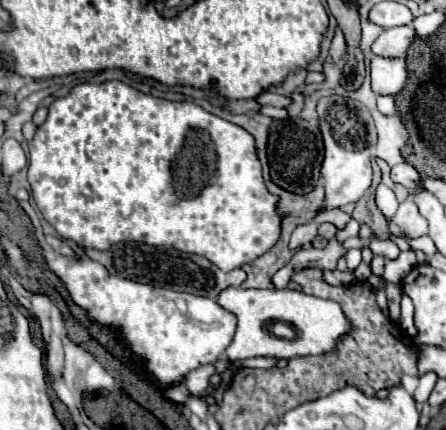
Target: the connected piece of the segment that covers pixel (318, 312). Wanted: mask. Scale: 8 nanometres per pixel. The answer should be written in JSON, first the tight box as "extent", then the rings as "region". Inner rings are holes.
{"extent":[218,287,350,363],"region":[[[228,287],[218,295],[218,305],[226,311],[234,313],[238,319],[236,335],[232,343],[226,347],[226,357],[234,363],[240,359],[252,357],[306,357],[306,355],[322,355],[336,347],[338,339],[350,329],[350,321],[342,313],[336,301],[320,299],[314,295],[306,295],[302,291],[292,289],[242,289]],[[276,321],[288,323],[294,329],[294,339],[282,339],[272,333],[272,325]]]}

